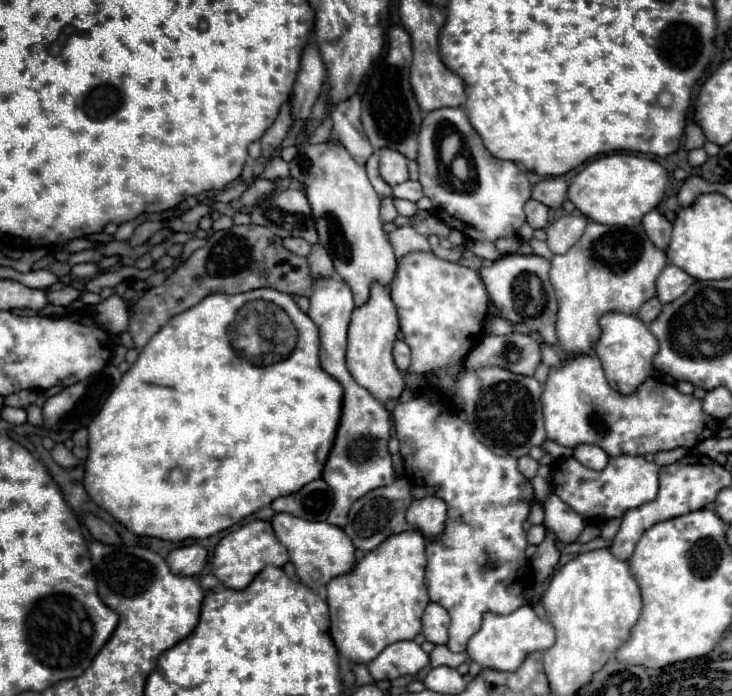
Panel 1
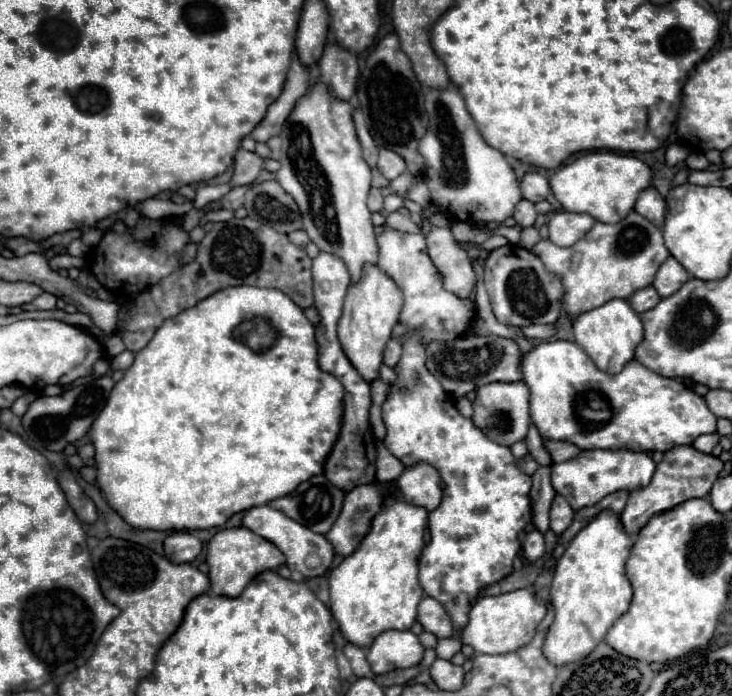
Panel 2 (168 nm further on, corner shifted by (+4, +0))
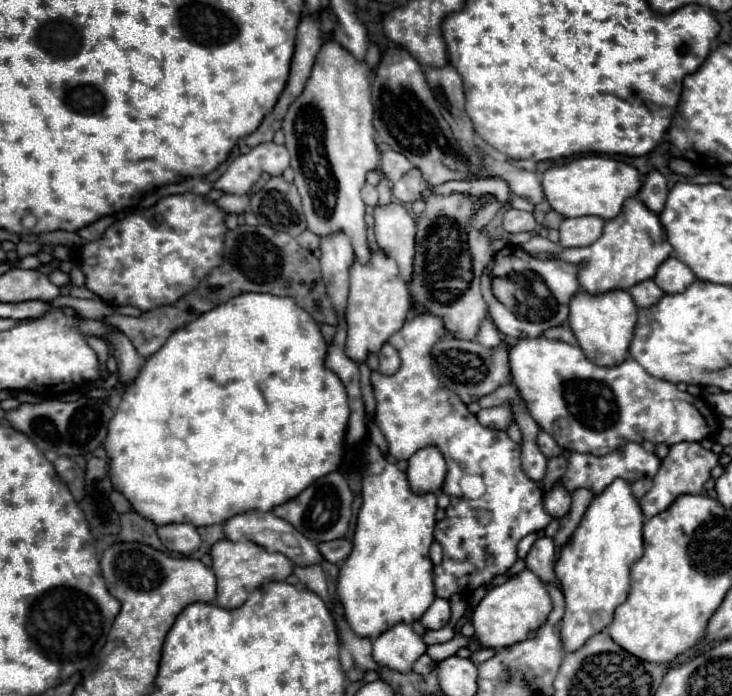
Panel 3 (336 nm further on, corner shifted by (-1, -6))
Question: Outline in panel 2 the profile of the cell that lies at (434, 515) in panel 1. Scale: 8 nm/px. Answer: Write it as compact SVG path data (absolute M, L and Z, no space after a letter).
M427 464L405 468L405 472L397 478L397 488L405 502L413 502L413 506L425 506L429 512L435 510L443 498L439 474Z

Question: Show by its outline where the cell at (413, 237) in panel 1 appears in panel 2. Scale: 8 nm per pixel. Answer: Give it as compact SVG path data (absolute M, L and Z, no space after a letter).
M393 212L393 214L389 214L385 226L393 226L393 230L405 230L405 232L411 232L411 234L421 232L419 226L417 226L409 216L405 216L403 212Z

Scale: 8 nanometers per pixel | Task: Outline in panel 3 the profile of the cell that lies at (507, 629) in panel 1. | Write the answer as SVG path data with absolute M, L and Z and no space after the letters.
M524 568L522 572L510 576L504 584L490 588L476 606L470 622L474 624L478 642L484 648L504 648L526 640L530 630L538 630L542 626L550 610L552 598L548 594L546 584L532 570Z

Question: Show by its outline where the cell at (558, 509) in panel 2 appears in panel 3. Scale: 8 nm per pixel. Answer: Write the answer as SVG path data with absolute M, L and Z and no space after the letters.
M558 482L554 488L550 488L550 492L544 492L544 508L552 518L562 518L570 510L570 498L570 492L566 492L562 482Z

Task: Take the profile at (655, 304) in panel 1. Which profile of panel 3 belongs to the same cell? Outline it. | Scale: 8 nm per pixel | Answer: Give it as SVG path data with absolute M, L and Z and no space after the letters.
M644 280L644 282L636 284L636 286L632 286L628 292L630 292L630 296L634 298L634 302L636 302L638 308L648 308L648 306L656 304L656 302L662 298L662 294L664 294L664 292L654 284L654 280Z

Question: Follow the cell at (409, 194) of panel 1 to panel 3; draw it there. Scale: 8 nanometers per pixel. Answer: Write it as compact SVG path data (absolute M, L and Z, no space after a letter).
M412 168L410 172L406 172L394 186L392 186L392 194L400 200L400 202L414 202L420 200L426 192L428 192L428 184L422 178L422 174L418 172L418 168Z

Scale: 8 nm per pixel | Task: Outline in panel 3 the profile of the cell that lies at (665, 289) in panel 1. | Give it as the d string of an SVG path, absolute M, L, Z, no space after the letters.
M670 256L658 266L658 272L654 274L654 282L666 294L676 294L676 292L684 292L694 282L694 274L686 264Z

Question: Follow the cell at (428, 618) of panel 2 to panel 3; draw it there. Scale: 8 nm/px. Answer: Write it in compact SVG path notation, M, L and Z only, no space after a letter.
M436 598L430 604L430 608L424 612L424 616L420 618L420 622L428 630L438 630L438 628L446 626L450 622L450 602L444 600L444 598Z

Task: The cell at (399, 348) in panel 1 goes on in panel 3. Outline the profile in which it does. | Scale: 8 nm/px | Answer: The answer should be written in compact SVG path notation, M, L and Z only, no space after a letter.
M384 344L378 350L378 362L380 362L378 372L384 376L392 376L400 368L400 356L398 356L396 348L392 348L390 344Z

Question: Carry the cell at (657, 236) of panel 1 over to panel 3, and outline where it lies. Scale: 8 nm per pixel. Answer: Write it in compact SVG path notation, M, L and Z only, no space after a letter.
M650 172L640 190L638 190L638 198L656 214L662 212L664 208L664 202L666 202L666 196L668 196L668 186L666 186L666 178L660 174L660 172Z

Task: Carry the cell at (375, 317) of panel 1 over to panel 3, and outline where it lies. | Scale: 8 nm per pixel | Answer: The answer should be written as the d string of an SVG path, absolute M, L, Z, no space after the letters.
M370 250L370 260L360 264L354 258L350 266L350 296L346 308L346 324L348 324L348 340L346 340L346 356L354 362L364 362L368 352L378 352L382 344L402 328L406 322L406 314L412 308L408 284L400 278L396 260L386 256L382 250Z

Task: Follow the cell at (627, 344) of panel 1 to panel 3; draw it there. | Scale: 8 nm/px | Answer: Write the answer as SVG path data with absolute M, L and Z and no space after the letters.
M580 290L570 300L568 324L580 348L586 352L586 356L590 356L590 360L594 360L594 364L622 364L622 360L628 358L628 346L634 336L636 312L638 308L628 290L610 290L602 294L590 294Z

